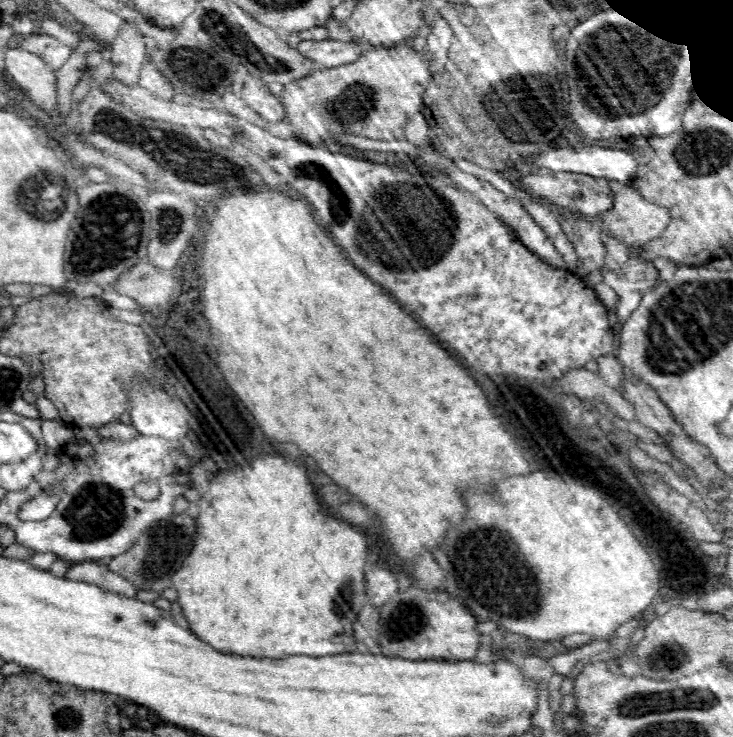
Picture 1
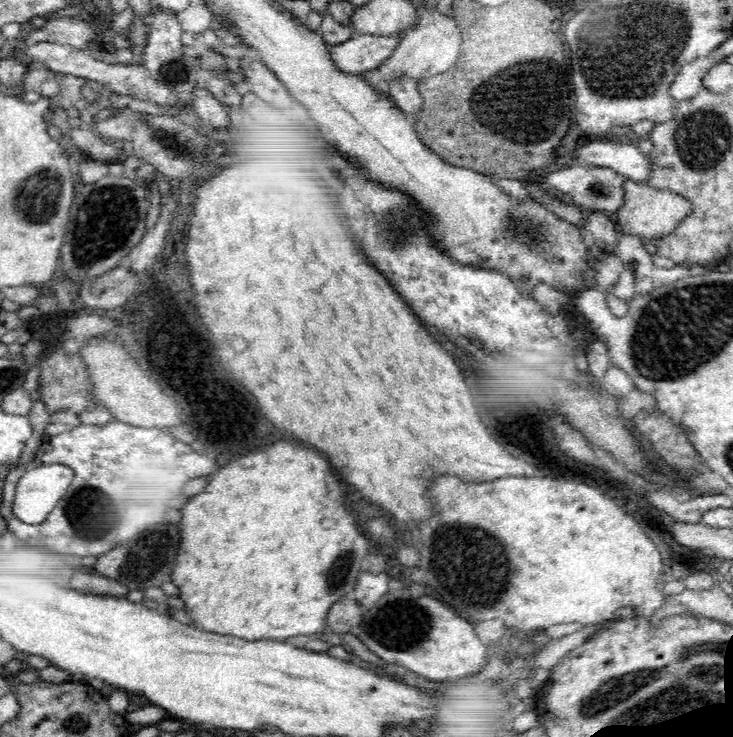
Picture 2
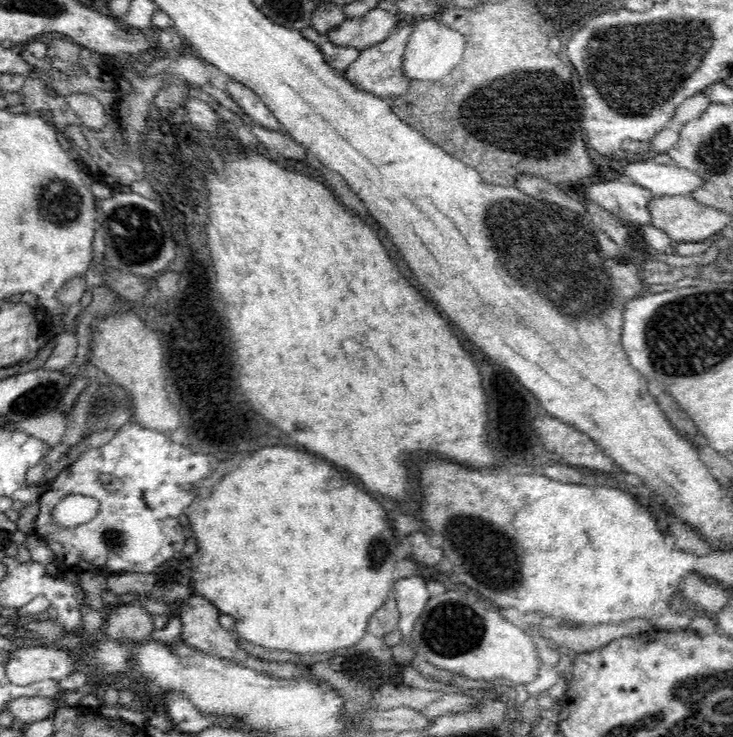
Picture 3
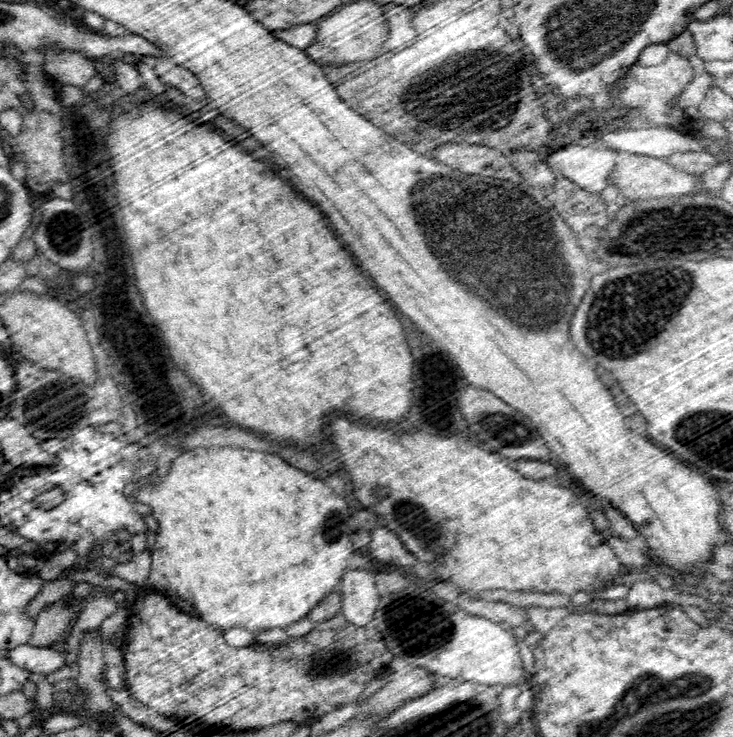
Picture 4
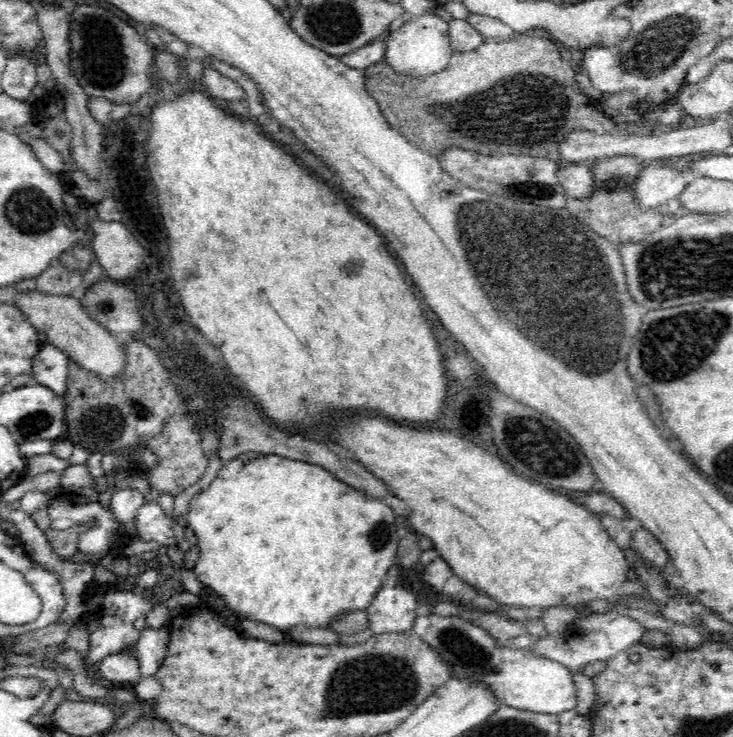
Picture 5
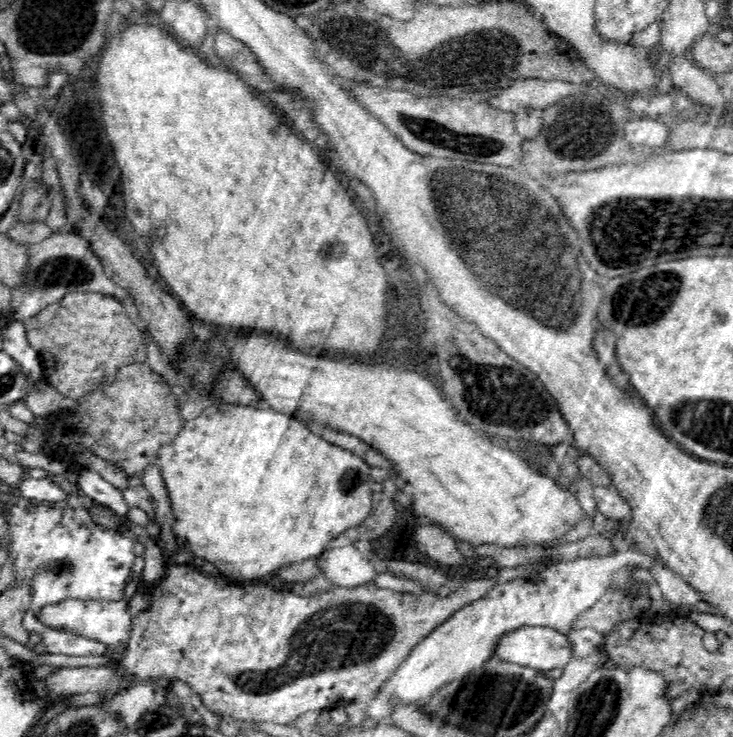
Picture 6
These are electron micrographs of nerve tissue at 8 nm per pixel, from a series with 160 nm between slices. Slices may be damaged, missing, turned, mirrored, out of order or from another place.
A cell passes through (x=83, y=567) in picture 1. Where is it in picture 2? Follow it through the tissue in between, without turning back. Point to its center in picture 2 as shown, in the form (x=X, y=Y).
(x=85, y=581)

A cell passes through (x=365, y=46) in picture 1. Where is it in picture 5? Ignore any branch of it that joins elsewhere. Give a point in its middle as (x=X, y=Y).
(x=420, y=49)

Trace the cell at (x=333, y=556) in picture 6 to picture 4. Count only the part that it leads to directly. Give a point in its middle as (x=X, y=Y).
(x=361, y=599)

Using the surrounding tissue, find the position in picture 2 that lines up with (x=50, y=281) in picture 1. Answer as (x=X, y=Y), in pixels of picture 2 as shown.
(x=41, y=290)

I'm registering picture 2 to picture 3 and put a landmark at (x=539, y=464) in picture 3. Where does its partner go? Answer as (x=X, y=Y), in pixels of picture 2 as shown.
(x=513, y=458)

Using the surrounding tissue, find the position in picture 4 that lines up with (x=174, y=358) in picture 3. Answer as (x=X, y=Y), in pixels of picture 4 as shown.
(x=113, y=356)

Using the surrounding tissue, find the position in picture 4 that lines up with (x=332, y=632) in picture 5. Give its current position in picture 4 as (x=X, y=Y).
(x=290, y=609)

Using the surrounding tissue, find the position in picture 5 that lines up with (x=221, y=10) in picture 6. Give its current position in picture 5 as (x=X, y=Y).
(x=256, y=50)

